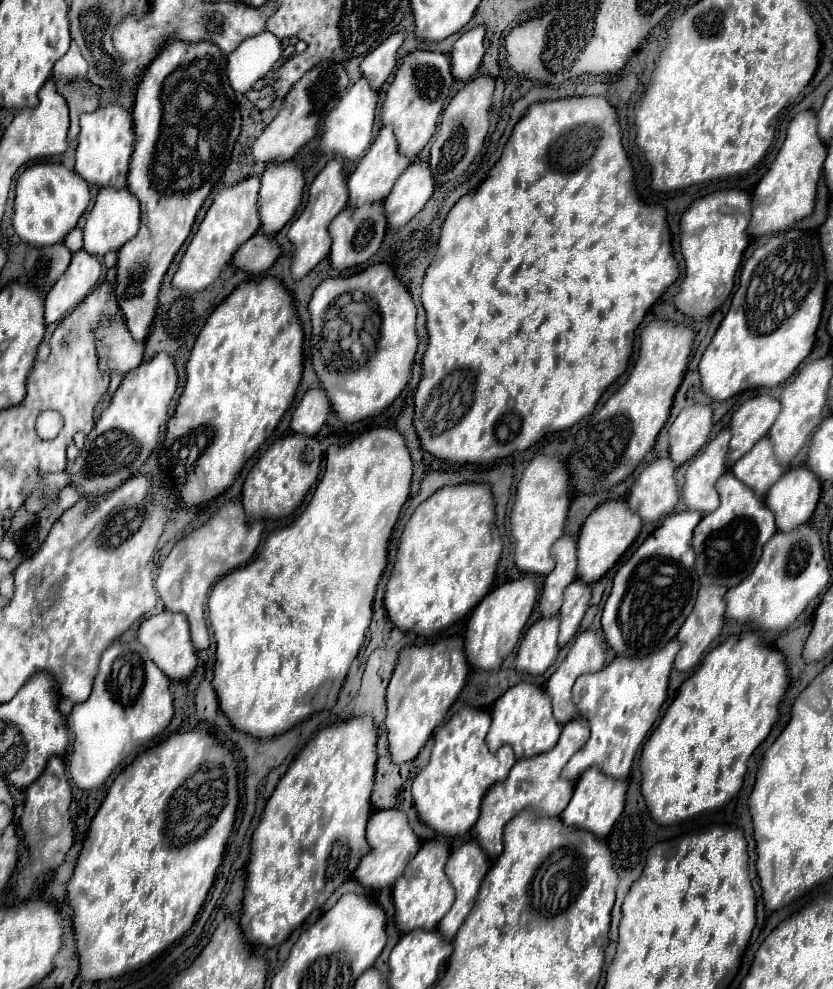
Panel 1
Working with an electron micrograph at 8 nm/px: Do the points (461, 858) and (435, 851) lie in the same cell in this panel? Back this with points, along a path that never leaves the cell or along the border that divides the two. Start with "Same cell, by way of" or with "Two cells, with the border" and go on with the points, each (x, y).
Two cells, with the border (437, 930), (440, 920), (450, 911), (455, 898), (452, 883), (445, 871), (452, 848)

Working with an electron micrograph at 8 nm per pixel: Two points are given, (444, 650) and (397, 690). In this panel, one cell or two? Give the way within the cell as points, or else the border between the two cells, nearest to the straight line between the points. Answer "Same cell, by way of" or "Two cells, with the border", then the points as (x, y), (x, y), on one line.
Same cell, by way of (424, 654)

